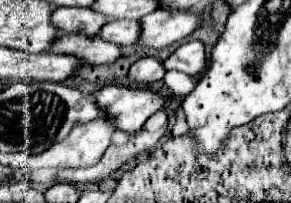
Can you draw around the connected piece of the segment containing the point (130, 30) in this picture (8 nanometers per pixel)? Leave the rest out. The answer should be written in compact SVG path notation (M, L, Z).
M112 20L104 24L104 28L98 32L108 42L122 44L124 48L132 48L138 44L138 36L142 34L140 30L140 20Z

